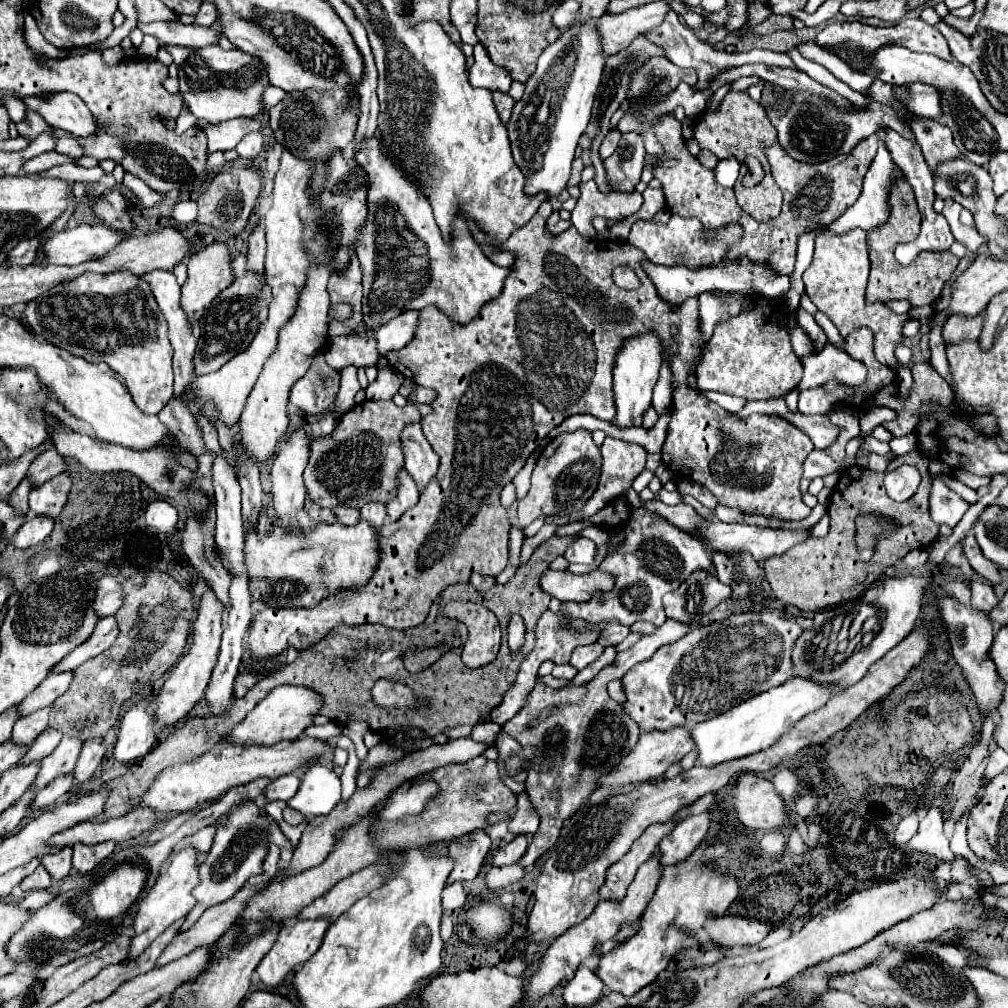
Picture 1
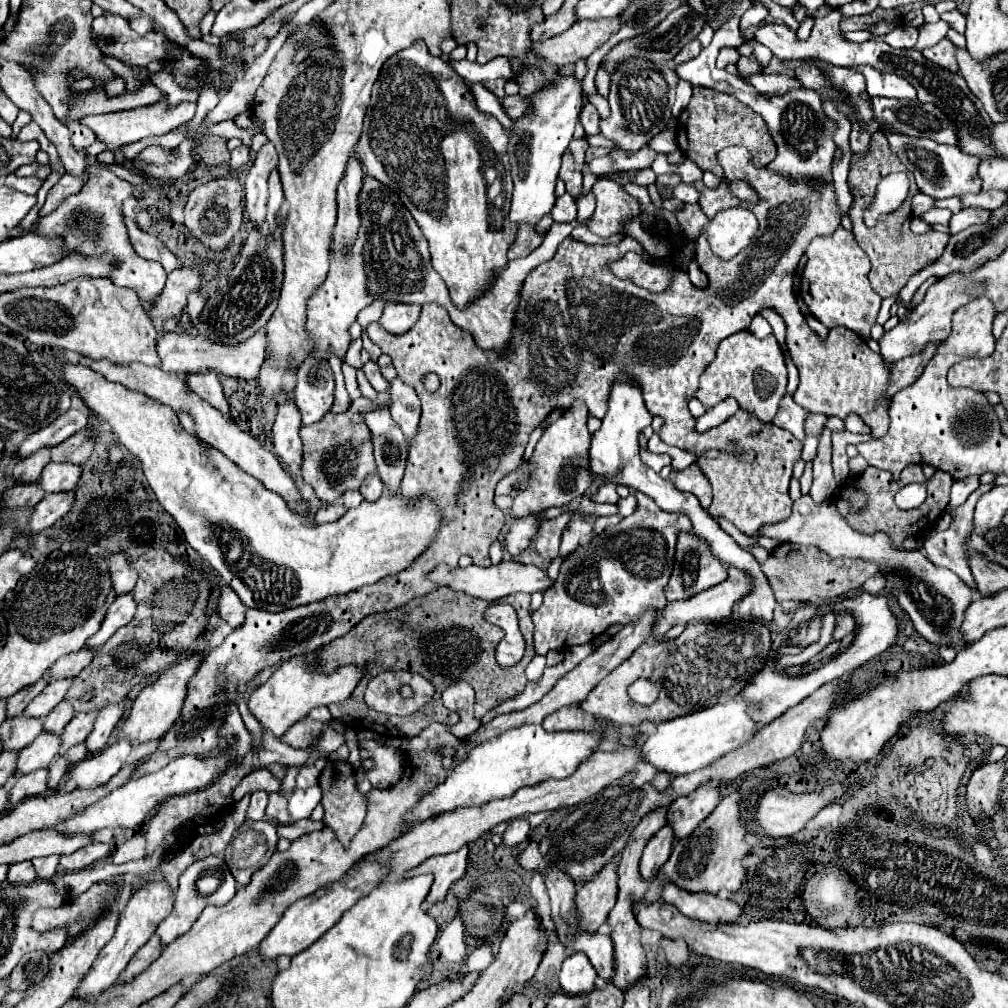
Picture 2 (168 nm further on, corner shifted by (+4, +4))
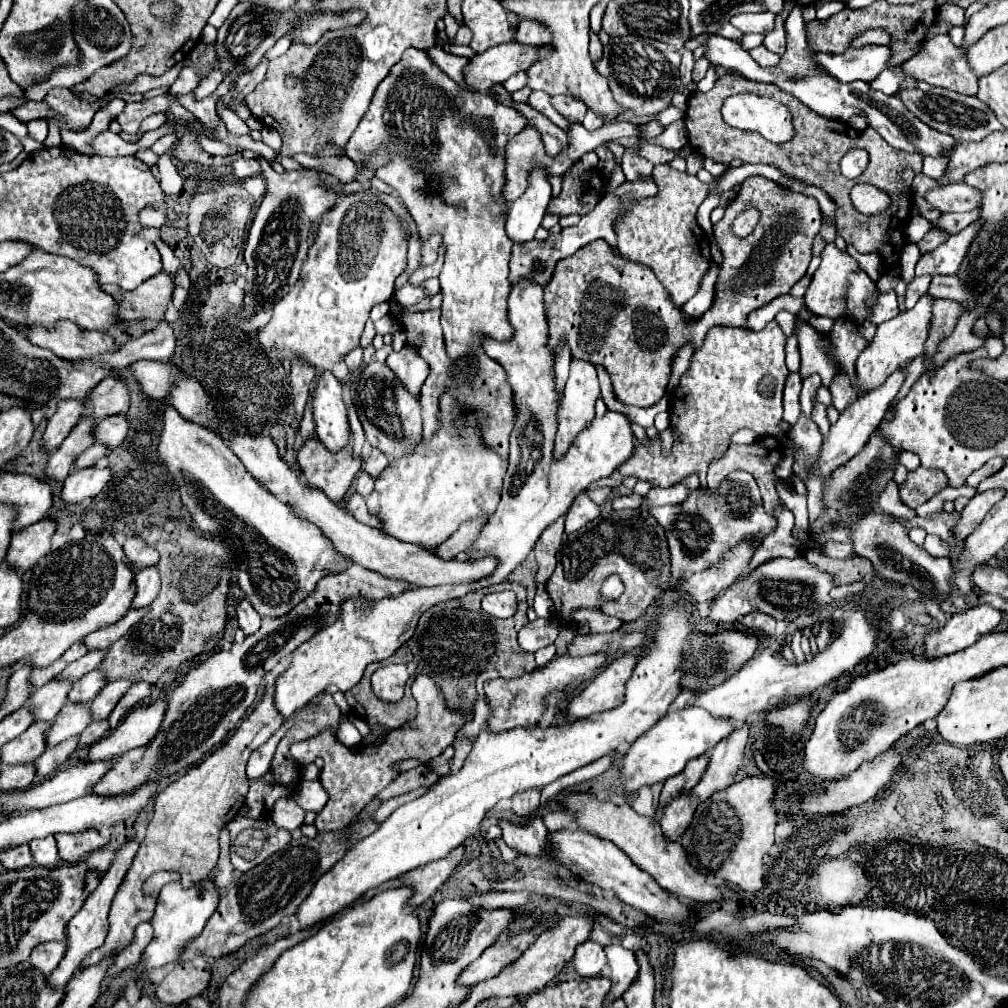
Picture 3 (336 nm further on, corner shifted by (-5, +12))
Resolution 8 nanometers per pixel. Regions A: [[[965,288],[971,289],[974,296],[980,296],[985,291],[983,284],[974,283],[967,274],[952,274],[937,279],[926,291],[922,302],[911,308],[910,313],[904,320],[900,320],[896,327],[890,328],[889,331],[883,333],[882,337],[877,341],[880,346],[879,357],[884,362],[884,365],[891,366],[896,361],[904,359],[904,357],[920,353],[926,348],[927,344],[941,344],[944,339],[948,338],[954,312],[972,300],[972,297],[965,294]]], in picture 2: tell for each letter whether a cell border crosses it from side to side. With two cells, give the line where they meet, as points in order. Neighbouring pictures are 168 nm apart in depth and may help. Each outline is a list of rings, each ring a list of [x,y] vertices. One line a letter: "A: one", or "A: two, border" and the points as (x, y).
A: one

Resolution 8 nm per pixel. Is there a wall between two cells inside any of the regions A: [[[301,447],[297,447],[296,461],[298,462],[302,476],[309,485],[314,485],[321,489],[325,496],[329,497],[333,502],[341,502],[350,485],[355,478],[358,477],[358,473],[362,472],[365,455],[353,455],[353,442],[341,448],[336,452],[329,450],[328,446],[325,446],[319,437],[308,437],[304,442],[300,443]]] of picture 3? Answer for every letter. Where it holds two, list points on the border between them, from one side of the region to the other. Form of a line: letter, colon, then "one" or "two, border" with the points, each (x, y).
A: one

